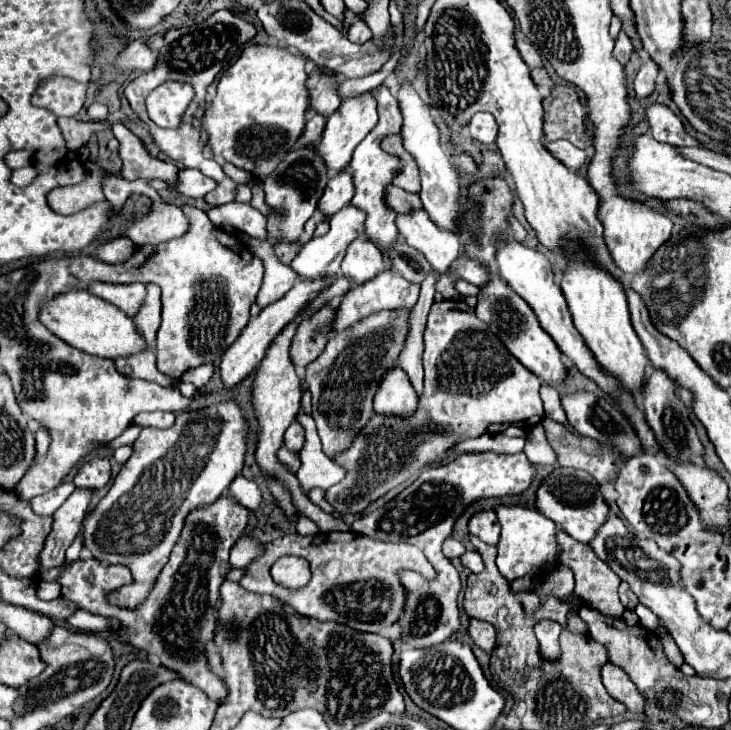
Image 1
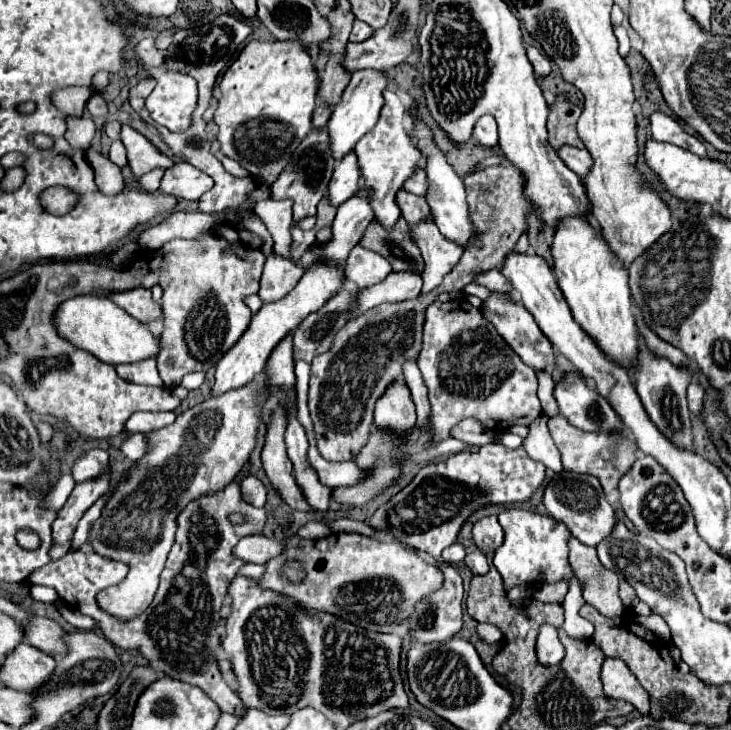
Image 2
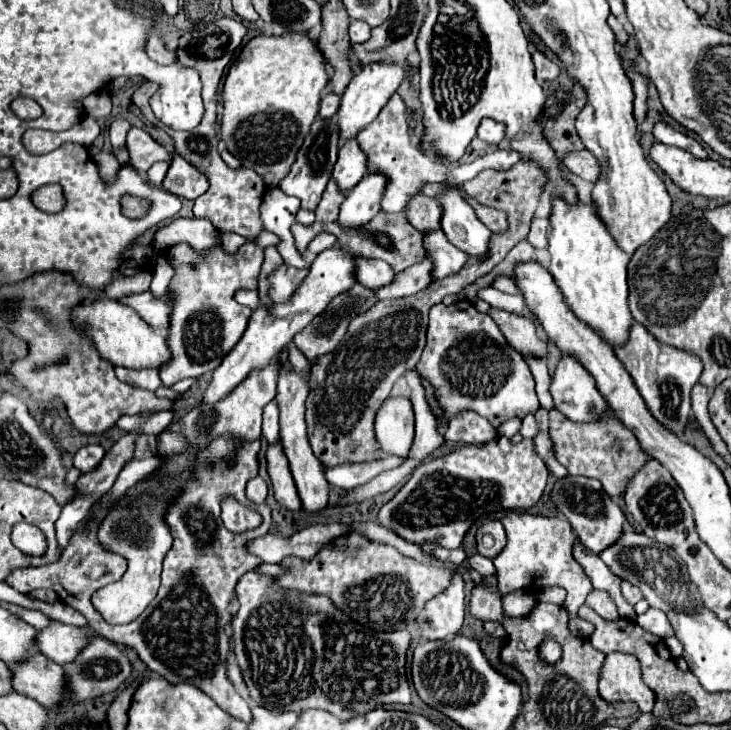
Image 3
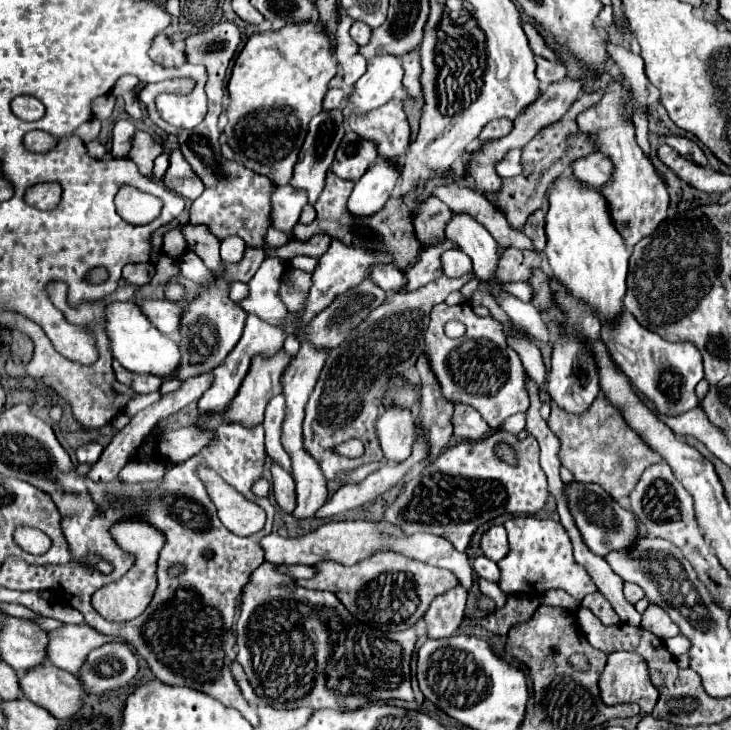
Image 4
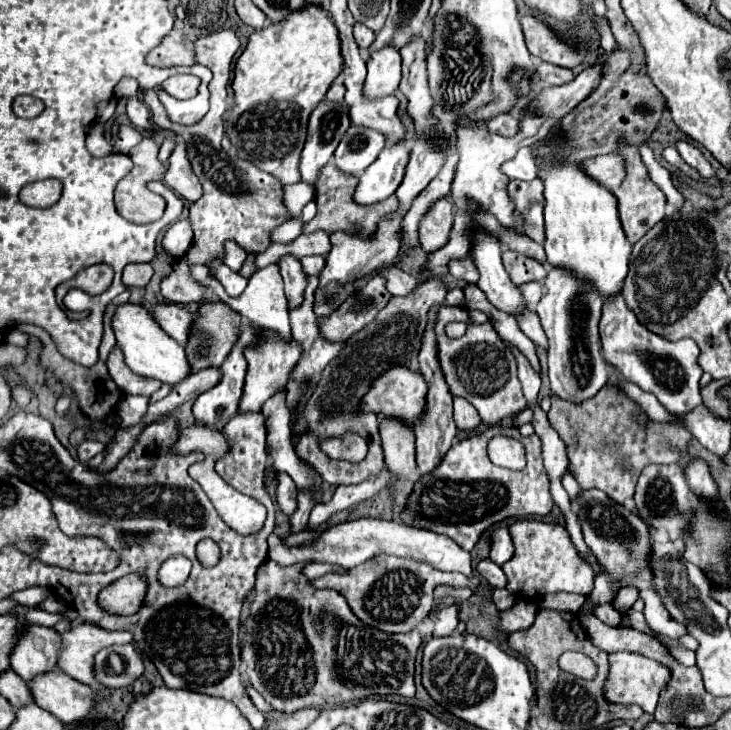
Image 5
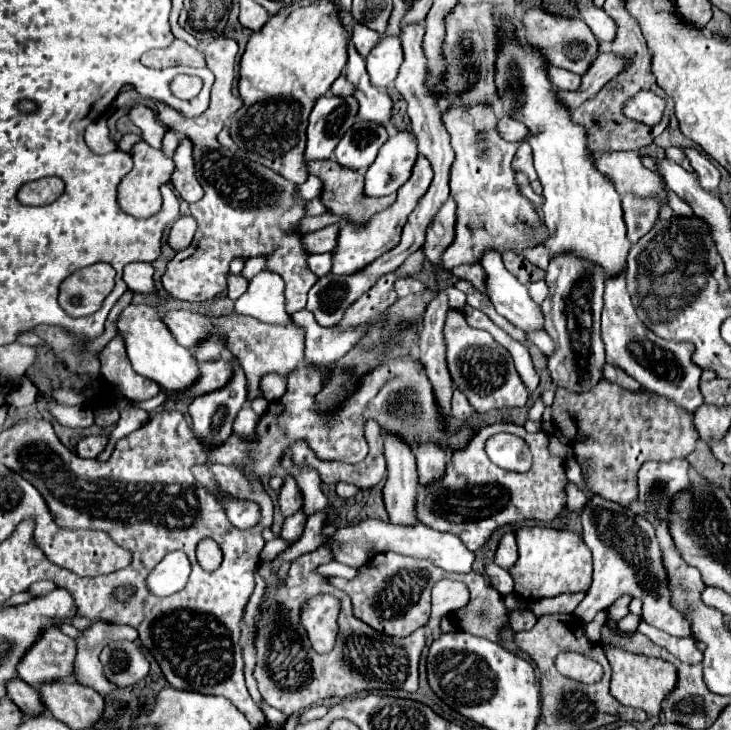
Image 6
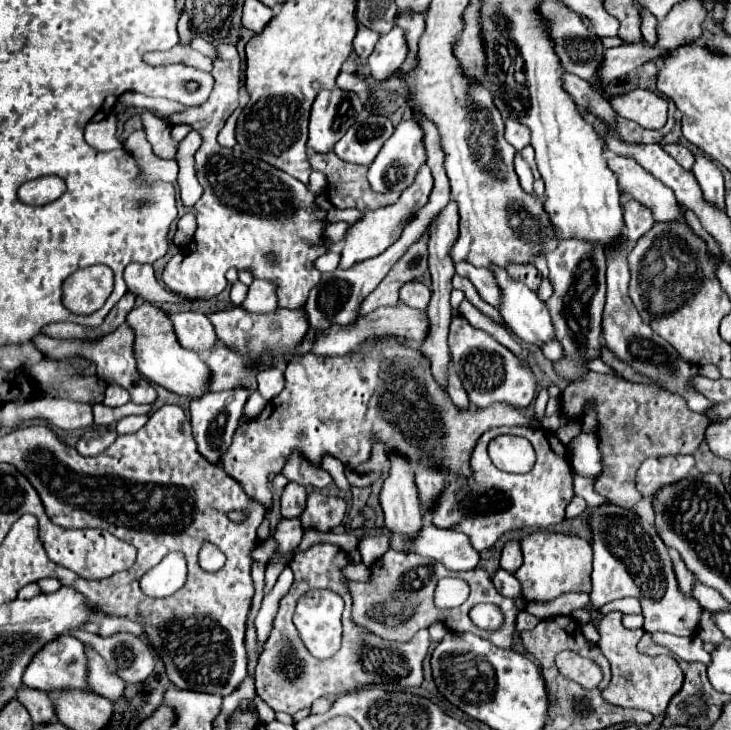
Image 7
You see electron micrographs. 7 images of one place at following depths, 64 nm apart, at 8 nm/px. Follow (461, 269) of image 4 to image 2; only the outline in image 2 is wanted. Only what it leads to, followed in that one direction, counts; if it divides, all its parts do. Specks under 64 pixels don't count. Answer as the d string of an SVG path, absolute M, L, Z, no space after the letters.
M430 220L408 226L410 238L414 238L414 244L420 248L422 258L426 262L426 268L422 272L422 294L428 294L456 266L464 250L462 246L454 246L454 242L450 242Z

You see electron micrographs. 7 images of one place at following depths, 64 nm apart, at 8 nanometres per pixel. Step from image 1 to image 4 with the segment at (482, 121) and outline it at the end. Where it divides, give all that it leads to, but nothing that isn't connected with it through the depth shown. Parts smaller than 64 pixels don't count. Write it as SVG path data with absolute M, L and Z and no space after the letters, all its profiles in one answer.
M506 118L492 120L492 122L488 122L488 124L482 128L482 132L480 132L480 140L502 138L502 136L506 136L510 130L512 130L512 122L510 122L510 120L506 120Z

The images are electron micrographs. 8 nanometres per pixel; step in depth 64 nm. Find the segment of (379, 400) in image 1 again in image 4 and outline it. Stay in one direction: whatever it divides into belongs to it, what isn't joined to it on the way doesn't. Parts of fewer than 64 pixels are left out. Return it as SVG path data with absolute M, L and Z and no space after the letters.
M386 406L378 416L376 432L384 458L390 462L402 462L410 456L412 444L416 440L416 426L410 408Z

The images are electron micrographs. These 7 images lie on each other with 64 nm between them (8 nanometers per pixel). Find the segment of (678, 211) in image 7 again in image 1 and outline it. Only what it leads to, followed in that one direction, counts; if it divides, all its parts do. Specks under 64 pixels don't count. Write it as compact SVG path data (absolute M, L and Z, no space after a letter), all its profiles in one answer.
M566 140L542 142L542 144L546 144L548 152L550 152L554 158L558 158L558 160L560 160L566 168L570 168L570 170L578 170L578 168L584 164L584 160L586 160L586 152L580 150L580 148L576 148L576 146L572 146L572 144L566 142Z

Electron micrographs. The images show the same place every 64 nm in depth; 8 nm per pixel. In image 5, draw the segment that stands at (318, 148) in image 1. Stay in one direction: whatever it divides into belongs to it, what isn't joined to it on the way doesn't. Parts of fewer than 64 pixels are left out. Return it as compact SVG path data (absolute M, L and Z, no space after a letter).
M382 48L368 58L368 76L364 80L364 96L368 100L390 96L398 90L402 78L400 54L396 48Z

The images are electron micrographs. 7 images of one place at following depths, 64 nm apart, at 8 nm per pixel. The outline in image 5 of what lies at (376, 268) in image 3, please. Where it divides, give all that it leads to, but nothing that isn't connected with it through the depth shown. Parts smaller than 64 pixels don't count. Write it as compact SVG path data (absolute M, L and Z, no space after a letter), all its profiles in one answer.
M390 266L390 270L380 270L378 274L386 278L386 290L390 290L392 296L406 296L416 288L416 278L402 272L398 266Z

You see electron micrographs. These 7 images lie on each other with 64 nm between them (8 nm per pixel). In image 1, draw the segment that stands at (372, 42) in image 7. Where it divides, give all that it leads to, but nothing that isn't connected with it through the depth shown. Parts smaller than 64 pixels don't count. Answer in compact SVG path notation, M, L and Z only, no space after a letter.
M356 18L348 28L348 40L354 44L366 44L370 38L372 38L372 34L370 34L370 28L366 26L366 22Z

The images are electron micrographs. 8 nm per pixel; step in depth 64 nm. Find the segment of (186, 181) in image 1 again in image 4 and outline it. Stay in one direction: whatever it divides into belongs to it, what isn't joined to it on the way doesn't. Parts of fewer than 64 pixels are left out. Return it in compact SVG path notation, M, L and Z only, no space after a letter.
M174 148L170 154L170 168L166 170L164 186L188 200L196 200L204 192L204 182L198 178L198 174L194 174L178 148Z

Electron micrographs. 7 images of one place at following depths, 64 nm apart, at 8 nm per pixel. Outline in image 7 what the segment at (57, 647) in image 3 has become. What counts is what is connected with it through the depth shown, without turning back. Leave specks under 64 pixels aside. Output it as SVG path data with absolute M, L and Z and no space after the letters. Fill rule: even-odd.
M108 616L100 618L100 632L98 632L98 636L110 638L110 636L114 636L118 632L128 632L128 634L140 636L142 634L142 626L132 622L132 620L126 620L126 618L108 618ZM86 644L86 664L88 664L90 688L108 700L118 700L126 684L108 670L102 656L90 644Z

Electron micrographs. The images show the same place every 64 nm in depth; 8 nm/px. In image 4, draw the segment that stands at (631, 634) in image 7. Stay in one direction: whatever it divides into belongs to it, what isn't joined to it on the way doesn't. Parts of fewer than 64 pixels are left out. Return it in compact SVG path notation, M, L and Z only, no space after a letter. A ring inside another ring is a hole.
M624 582L624 598L626 598L630 604L636 604L640 598L644 598L644 590L642 590L638 584ZM634 652L608 654L608 662L602 670L598 686L602 702L634 702L640 706L644 714L650 714L658 700L658 690L652 686L648 678L646 662Z

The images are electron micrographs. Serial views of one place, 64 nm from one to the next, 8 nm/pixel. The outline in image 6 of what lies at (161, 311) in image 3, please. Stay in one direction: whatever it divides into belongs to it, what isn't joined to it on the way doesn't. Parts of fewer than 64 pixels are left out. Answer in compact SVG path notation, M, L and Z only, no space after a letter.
M170 310L162 316L162 322L168 326L176 342L184 348L194 348L200 340L214 332L214 326L208 316L190 310Z

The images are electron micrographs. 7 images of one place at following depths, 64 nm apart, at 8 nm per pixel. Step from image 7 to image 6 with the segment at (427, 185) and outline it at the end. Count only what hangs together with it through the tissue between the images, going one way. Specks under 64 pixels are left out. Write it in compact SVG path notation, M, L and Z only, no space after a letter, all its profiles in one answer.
M418 154L418 162L414 164L414 170L412 170L406 186L402 186L402 190L398 190L398 198L390 208L382 210L380 214L374 214L374 218L366 226L356 226L356 224L342 224L340 226L338 246L332 252L332 270L330 270L330 274L338 274L338 276L356 274L358 270L362 270L364 266L368 266L370 262L374 262L376 258L380 258L382 254L386 254L394 246L398 246L402 226L404 226L408 214L418 204L418 200L422 198L422 194L426 194L430 182L432 182L430 162L426 162L426 158L422 158L422 154Z

